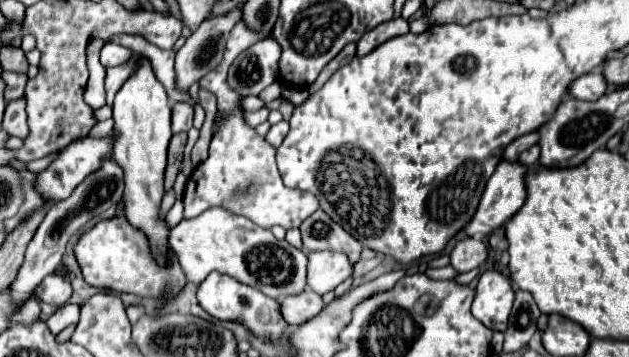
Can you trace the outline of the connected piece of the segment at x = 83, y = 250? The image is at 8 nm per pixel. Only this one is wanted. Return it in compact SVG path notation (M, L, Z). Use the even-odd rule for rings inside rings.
M124 216L102 220L92 230L82 234L74 246L74 254L82 268L84 280L96 288L130 292L142 298L160 298L164 294L176 296L186 286L186 276L180 268L178 256L172 250L168 250L166 264L160 266L152 256L152 246L148 236L142 230L134 228Z

